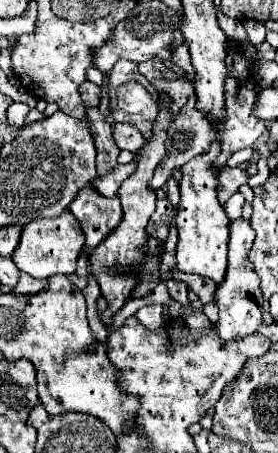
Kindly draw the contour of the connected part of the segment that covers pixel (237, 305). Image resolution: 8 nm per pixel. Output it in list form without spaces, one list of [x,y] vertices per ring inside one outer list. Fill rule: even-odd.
[[[238,219],[230,225],[230,241],[228,241],[228,273],[224,283],[216,289],[216,305],[220,309],[220,319],[216,329],[220,329],[220,337],[232,339],[238,335],[252,335],[262,323],[262,291],[260,279],[254,273],[252,263],[248,261],[248,249],[252,247],[254,233],[248,221]]]

